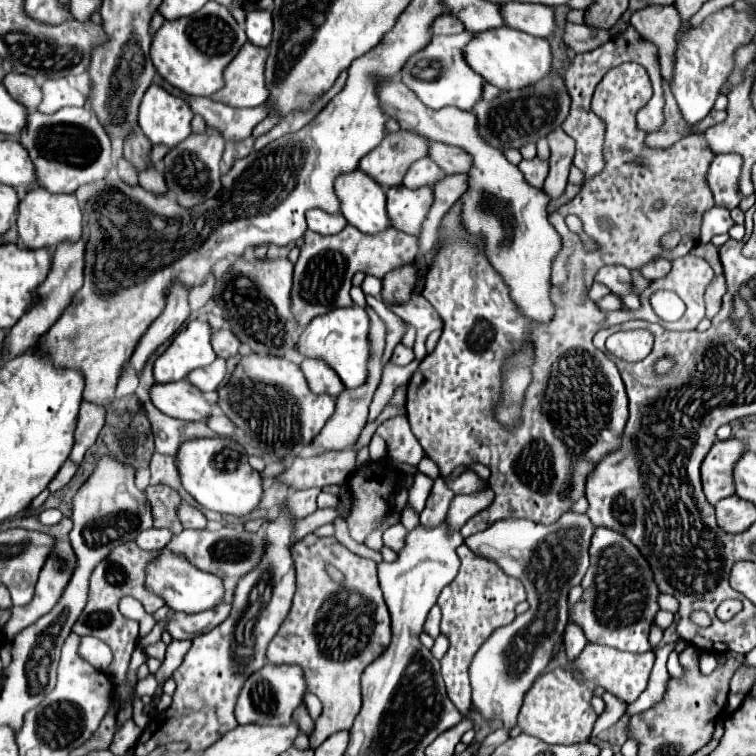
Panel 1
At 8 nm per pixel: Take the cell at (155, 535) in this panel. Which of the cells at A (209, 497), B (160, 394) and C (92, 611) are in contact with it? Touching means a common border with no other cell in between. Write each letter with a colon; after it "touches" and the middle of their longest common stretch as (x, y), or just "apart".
A: apart
B: apart
C: touches (142, 549)

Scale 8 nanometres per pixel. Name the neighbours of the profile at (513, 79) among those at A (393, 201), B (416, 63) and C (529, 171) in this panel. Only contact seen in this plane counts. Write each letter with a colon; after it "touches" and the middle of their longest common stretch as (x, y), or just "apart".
A: apart
B: touches (465, 60)
C: apart

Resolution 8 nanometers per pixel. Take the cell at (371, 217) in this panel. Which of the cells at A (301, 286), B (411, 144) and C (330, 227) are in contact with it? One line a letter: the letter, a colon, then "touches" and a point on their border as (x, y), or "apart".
A: touches (364, 231)
B: touches (373, 177)
C: touches (344, 217)

